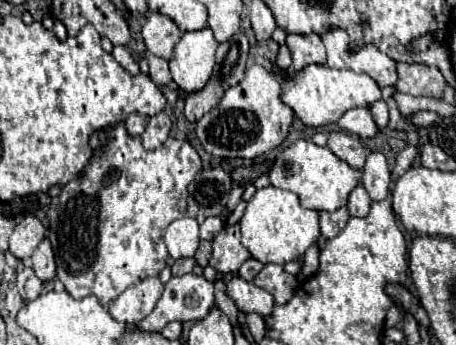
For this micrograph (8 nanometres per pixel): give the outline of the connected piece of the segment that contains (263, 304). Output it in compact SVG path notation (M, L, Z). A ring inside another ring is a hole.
M232 276L226 282L226 294L234 300L236 308L244 314L256 312L260 316L268 316L274 308L274 298L266 290L254 286L252 282L242 280L240 276Z

